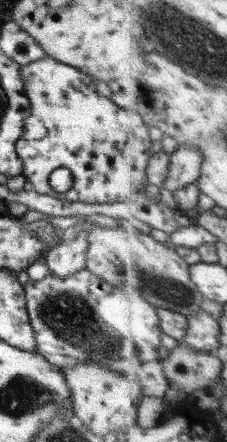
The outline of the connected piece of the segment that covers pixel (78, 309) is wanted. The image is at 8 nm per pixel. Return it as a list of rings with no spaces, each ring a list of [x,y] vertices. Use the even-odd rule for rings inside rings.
[[[80,269],[74,275],[68,275],[64,279],[49,273],[39,281],[29,279],[23,286],[25,291],[26,310],[30,316],[30,324],[34,330],[36,351],[48,359],[52,365],[58,368],[74,366],[84,360],[98,362],[100,366],[106,366],[114,372],[120,372],[128,379],[140,380],[145,396],[163,397],[170,389],[171,383],[165,372],[163,360],[150,357],[146,363],[142,359],[142,351],[124,351],[124,357],[118,355],[118,341],[120,333],[118,330],[102,319],[100,305],[110,307],[110,295],[112,285],[106,281],[94,277],[88,269]]]

